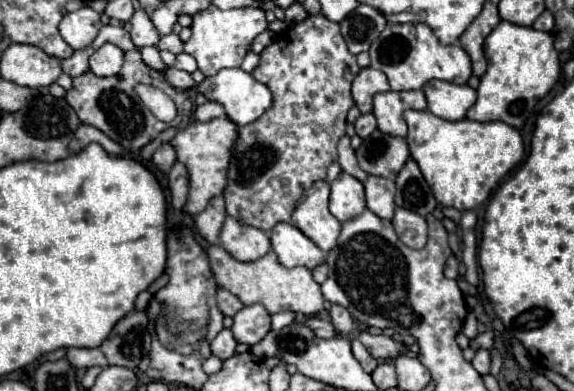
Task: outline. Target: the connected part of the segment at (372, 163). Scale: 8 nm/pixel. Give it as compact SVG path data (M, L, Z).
M376 129L370 137L364 139L360 149L356 151L356 157L360 169L366 171L368 175L396 179L398 171L410 157L410 151L404 137L386 135Z

